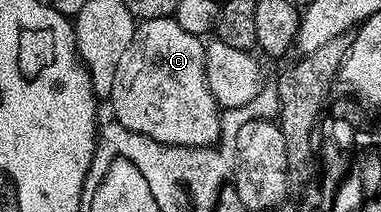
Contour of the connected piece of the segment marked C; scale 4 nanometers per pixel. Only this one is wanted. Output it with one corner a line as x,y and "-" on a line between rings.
166,16
165,18
153,18
136,23
133,42
129,42
129,47
125,49
125,54
121,54
121,62
117,65
117,74
113,74
113,90
109,97
111,108
115,111
113,116
114,123
125,126
125,130
133,130
145,138
153,138
153,142
161,142
169,146
181,146
182,148
209,148
220,143
219,131
222,130
223,124
219,121
221,109
219,103
213,98
209,90
209,82
205,78
205,44
202,39
177,26
174,18

